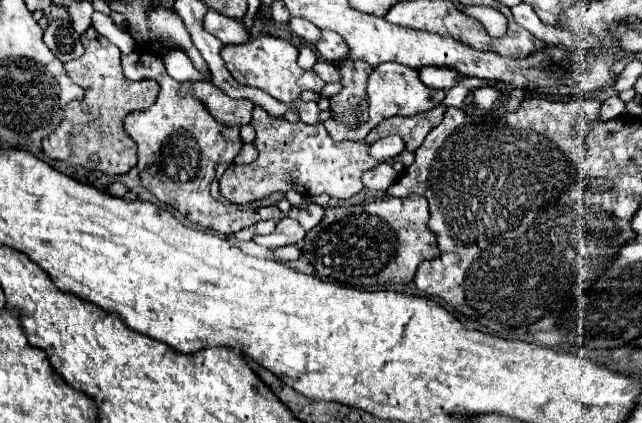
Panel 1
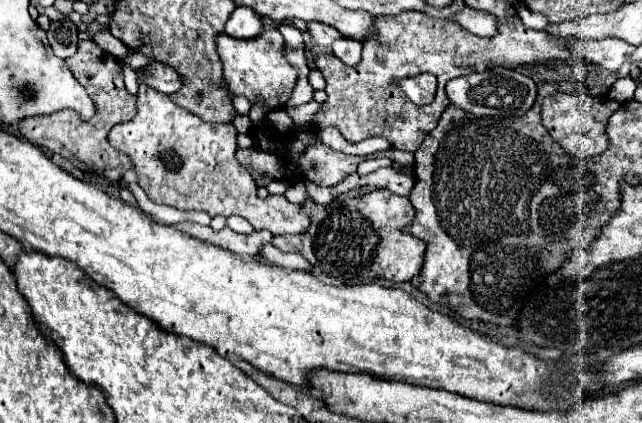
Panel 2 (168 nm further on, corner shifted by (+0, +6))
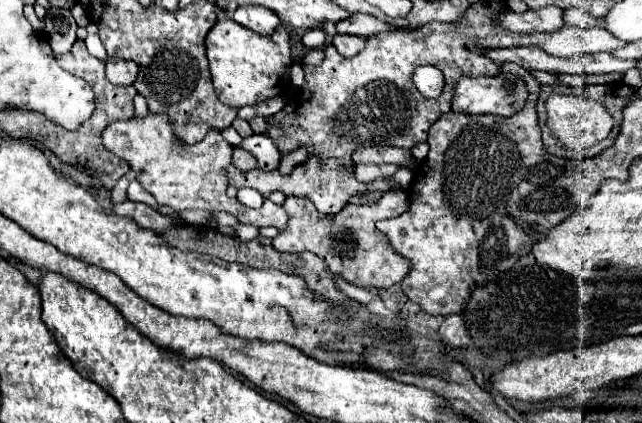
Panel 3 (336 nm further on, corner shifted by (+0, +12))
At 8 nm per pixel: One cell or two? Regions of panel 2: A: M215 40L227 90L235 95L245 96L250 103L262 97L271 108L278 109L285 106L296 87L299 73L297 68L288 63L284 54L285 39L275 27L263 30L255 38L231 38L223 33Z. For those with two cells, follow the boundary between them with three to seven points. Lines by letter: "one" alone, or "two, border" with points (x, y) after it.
A: one

